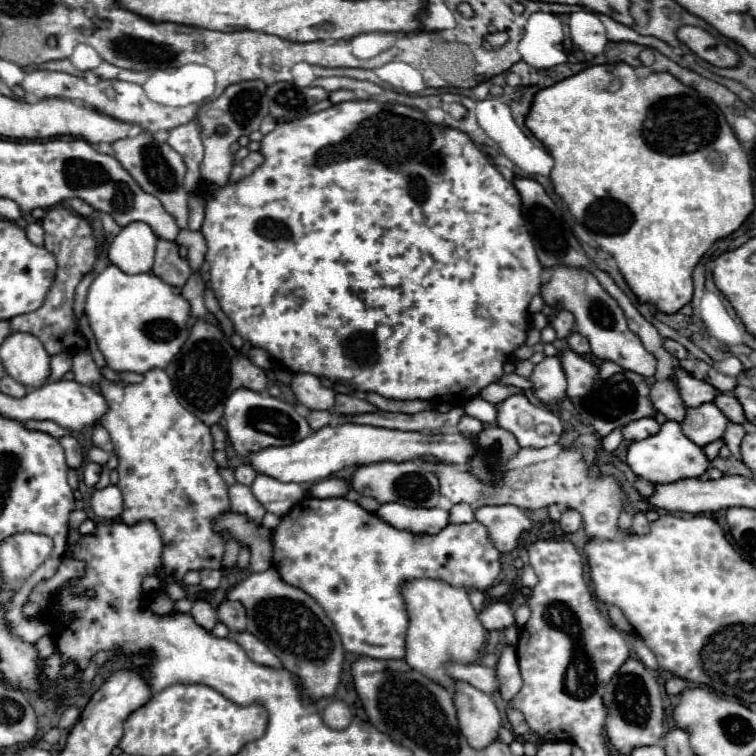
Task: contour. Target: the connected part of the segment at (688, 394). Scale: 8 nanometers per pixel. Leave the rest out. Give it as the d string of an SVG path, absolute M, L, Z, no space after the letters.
M675 366L673 378L677 378L677 390L681 390L681 398L683 398L685 406L701 406L705 402L711 402L715 398L715 394L719 394L719 390L715 390L707 382L689 378L689 374L685 374L685 370L681 370L681 366Z

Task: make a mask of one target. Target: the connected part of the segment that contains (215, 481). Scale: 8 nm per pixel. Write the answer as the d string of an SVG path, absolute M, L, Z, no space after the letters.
M151 370L145 374L141 384L129 384L127 388L115 386L111 382L101 382L101 392L109 402L109 410L105 418L101 418L101 426L109 432L111 442L115 446L115 456L119 460L119 490L123 494L123 514L121 520L125 524L135 524L139 520L155 522L157 530L163 536L163 572L173 576L175 580L183 580L189 570L203 568L221 568L223 564L223 538L215 530L213 522L217 516L229 510L229 494L227 484L219 474L219 466L213 460L213 438L209 426L197 420L189 410L185 410L175 392L165 370Z

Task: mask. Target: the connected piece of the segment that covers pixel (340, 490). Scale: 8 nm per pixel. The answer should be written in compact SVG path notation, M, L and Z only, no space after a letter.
M337 478L321 480L309 488L309 496L315 496L315 498L339 498L339 496L345 496L347 492L349 492L349 484Z

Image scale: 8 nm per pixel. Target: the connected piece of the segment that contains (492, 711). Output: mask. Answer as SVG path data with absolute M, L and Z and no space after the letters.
M455 680L453 702L457 706L457 720L461 734L469 746L481 750L497 738L501 728L501 714L493 698L467 682Z

